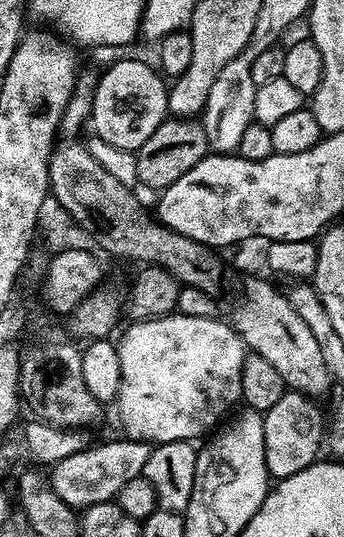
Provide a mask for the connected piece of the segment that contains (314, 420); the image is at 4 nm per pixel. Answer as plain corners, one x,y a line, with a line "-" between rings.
285,390
284,395
264,416
264,444
266,469
273,480
279,481
298,473
317,462
326,439
326,415
320,412
321,404
301,391

